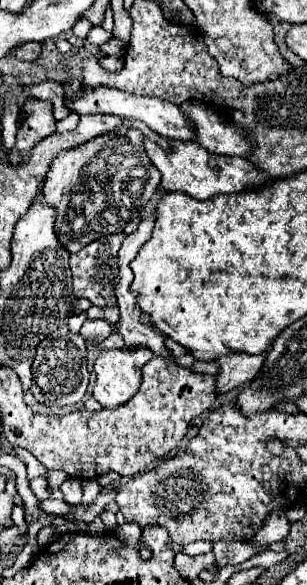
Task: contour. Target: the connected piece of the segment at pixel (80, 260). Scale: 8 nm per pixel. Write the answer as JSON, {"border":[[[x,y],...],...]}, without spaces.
{"border":[[[124,233],[100,237],[98,241],[88,243],[84,249],[80,249],[78,253],[74,253],[70,257],[70,269],[74,273],[74,277],[72,277],[74,297],[88,297],[94,305],[100,305],[100,307],[116,305],[116,297],[114,297],[114,283],[118,279],[116,261],[118,261],[118,249],[124,239],[126,239]]]}

